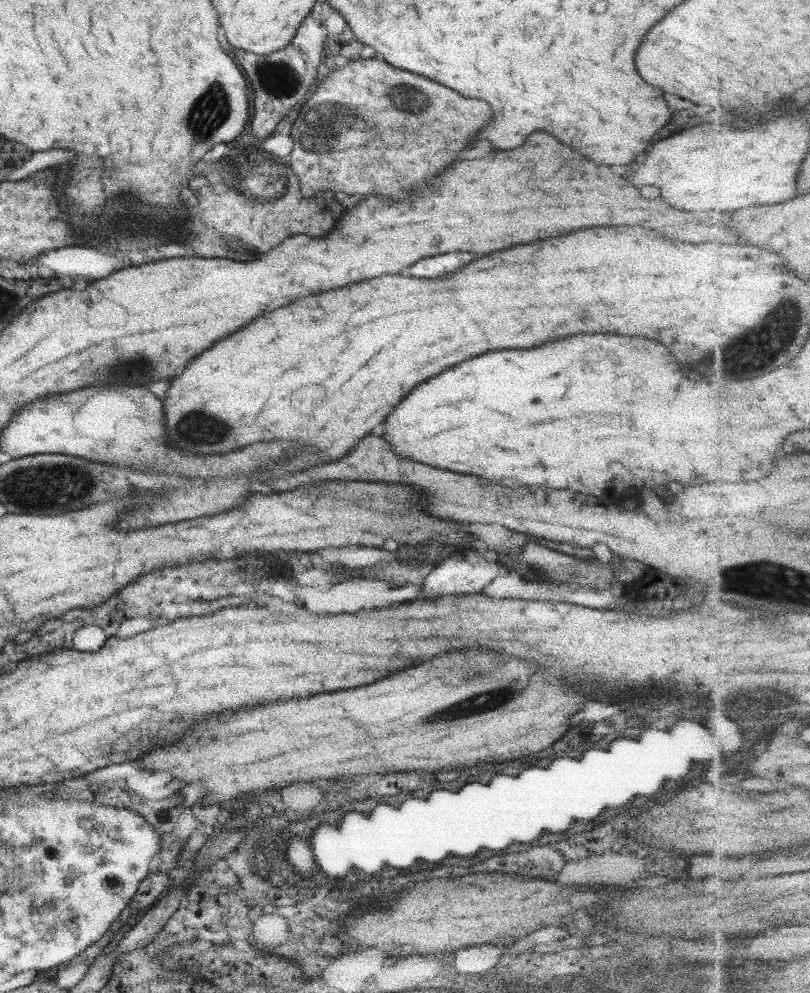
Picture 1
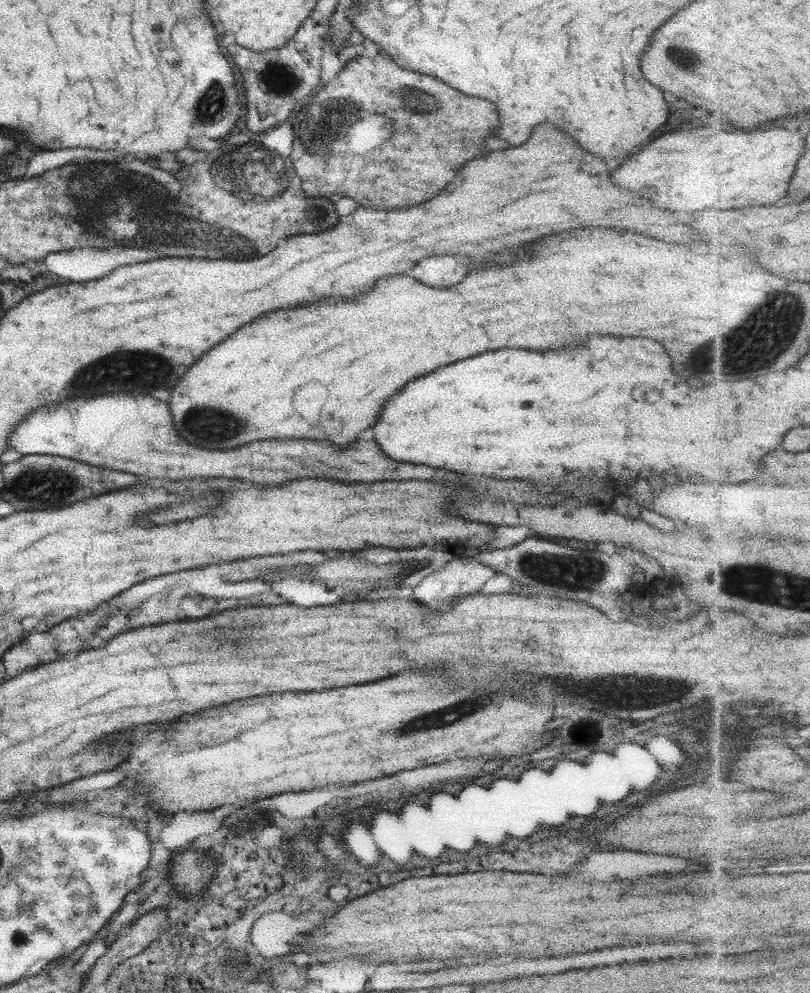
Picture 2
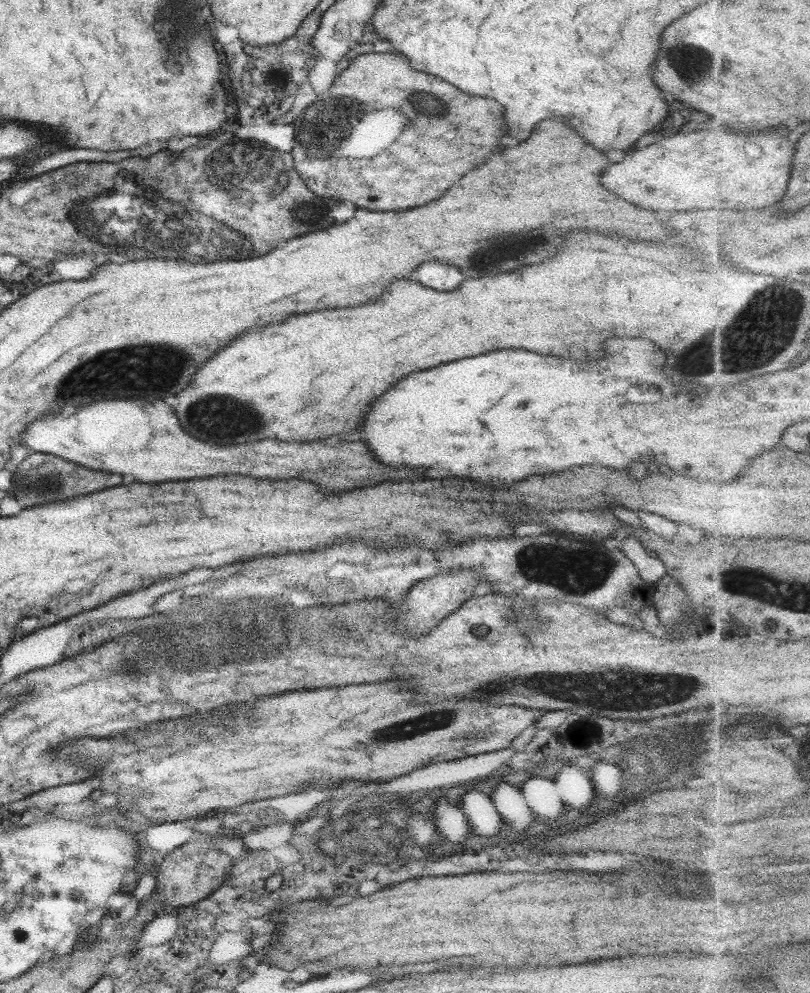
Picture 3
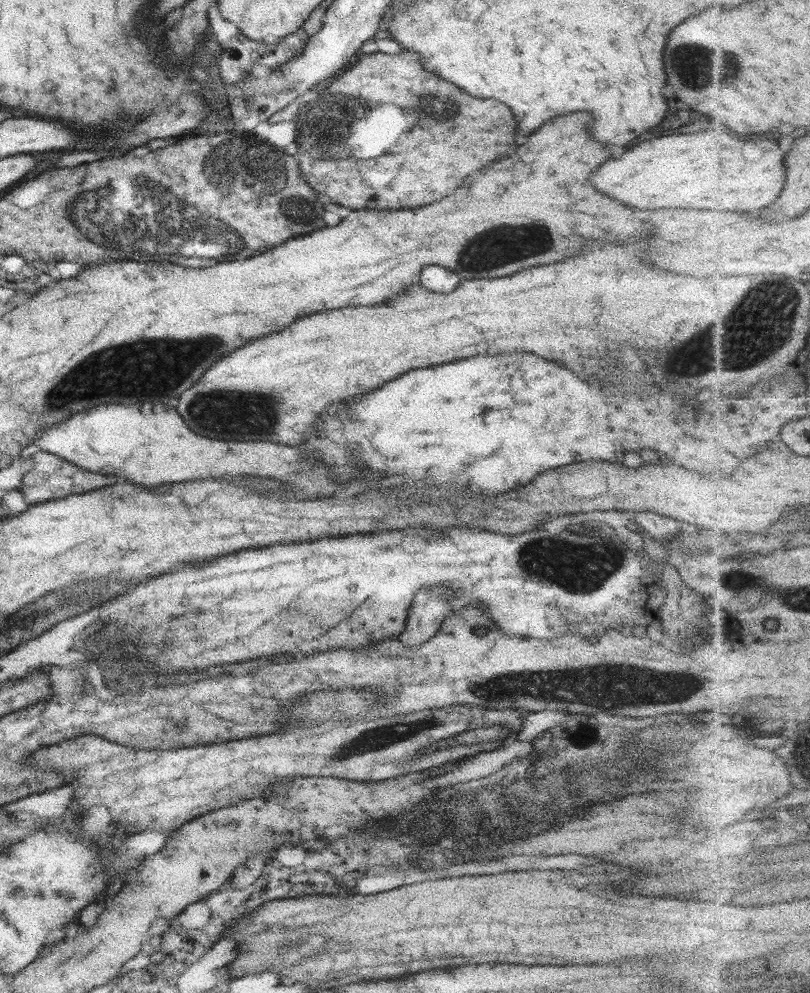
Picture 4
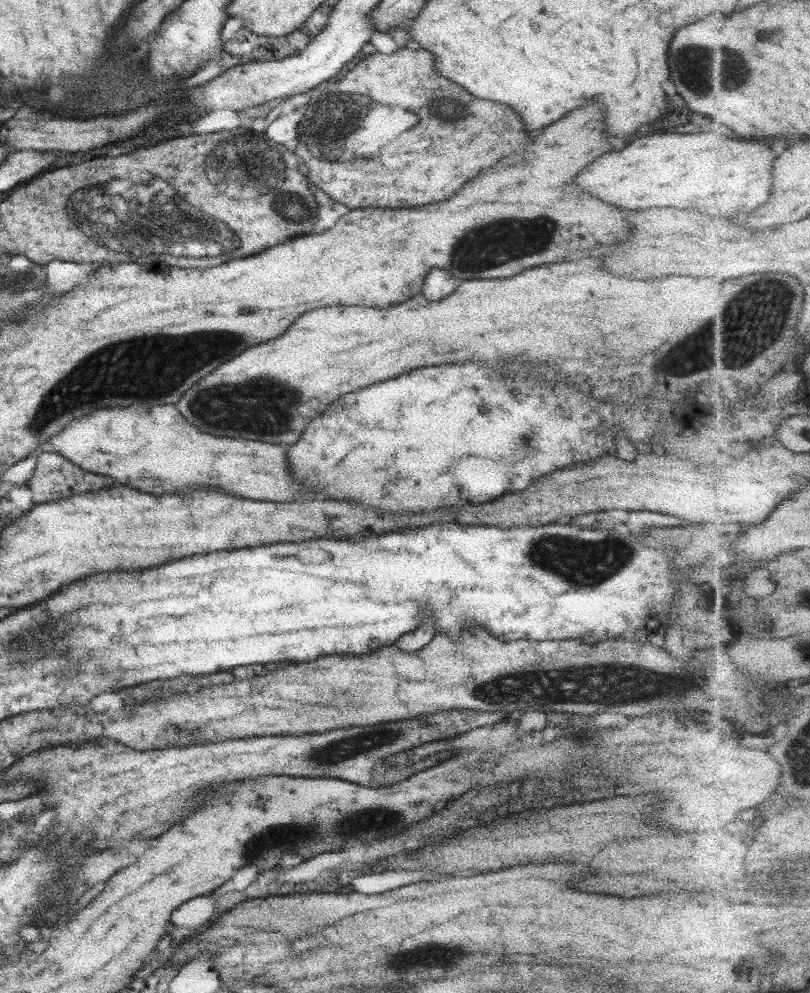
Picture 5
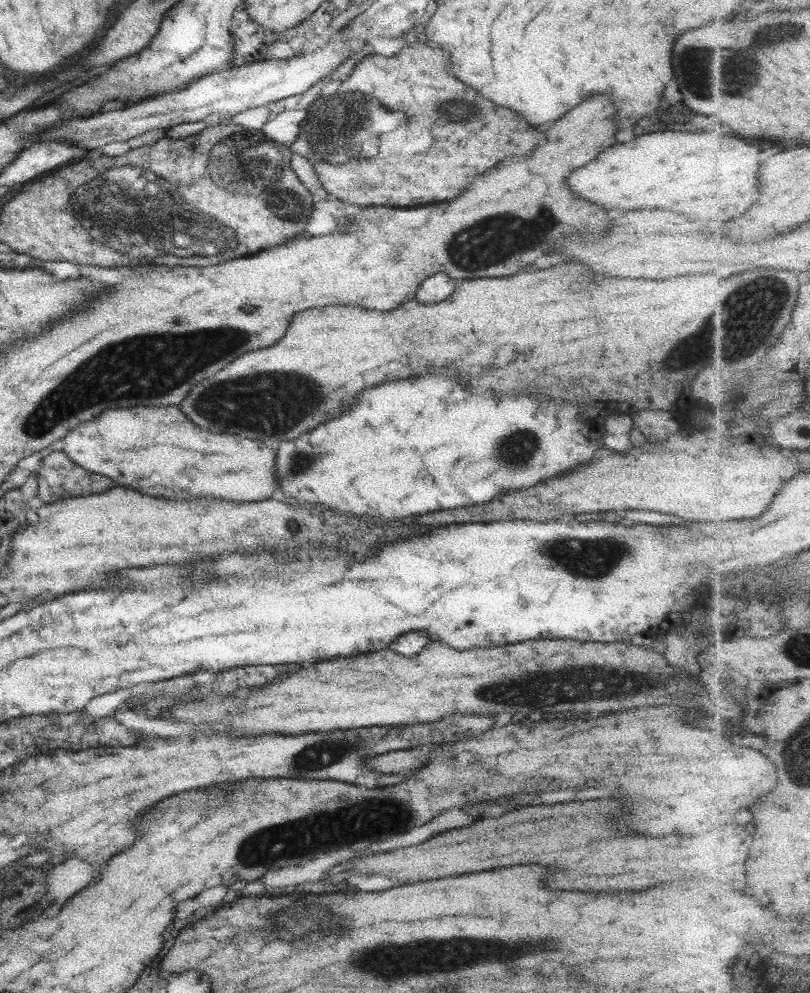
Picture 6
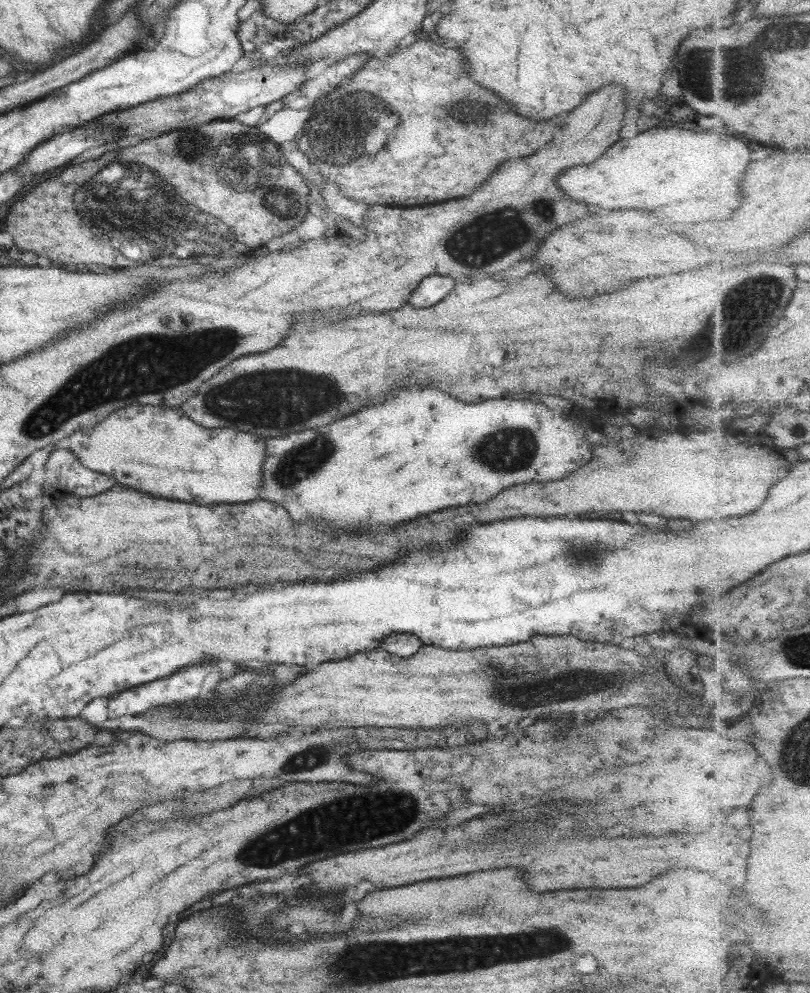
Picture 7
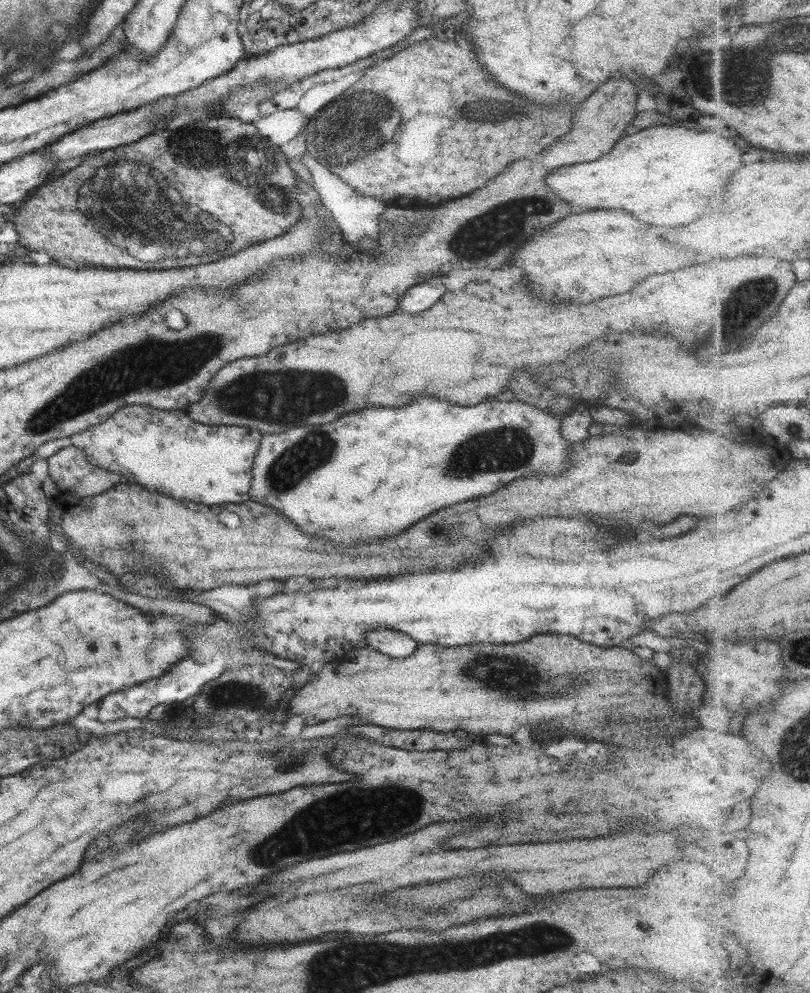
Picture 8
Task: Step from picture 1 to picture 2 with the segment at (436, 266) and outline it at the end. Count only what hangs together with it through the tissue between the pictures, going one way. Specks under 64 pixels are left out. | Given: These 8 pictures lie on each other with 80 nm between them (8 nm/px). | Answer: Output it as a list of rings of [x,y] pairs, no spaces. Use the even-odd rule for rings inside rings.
[[[435,256],[419,260],[413,270],[405,272],[405,276],[411,276],[431,288],[449,288],[463,280],[470,270],[463,256]]]

